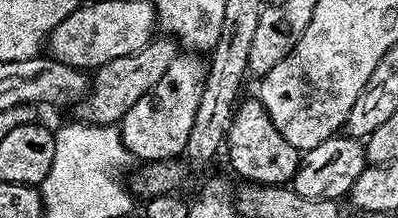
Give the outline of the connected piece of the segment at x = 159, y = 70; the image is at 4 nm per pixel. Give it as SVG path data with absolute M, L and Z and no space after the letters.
M156 37L137 49L137 53L129 53L129 57L116 57L109 61L109 65L101 65L94 72L95 79L93 75L93 90L86 99L80 99L74 104L73 111L85 123L118 124L123 114L133 105L137 105L137 101L141 101L141 97L145 97L145 93L149 93L149 89L153 89L153 85L157 85L161 77L165 77L165 69L173 65L175 56L180 51L180 44L176 40Z

